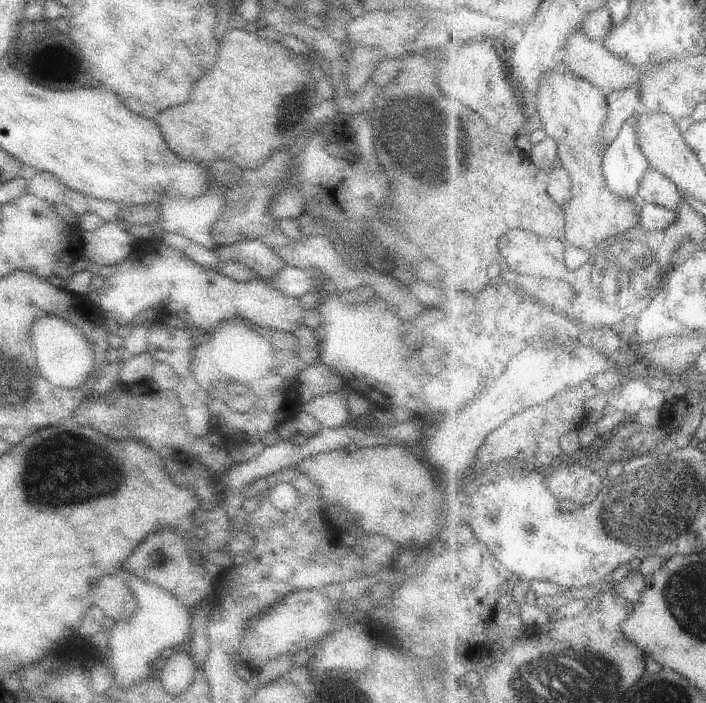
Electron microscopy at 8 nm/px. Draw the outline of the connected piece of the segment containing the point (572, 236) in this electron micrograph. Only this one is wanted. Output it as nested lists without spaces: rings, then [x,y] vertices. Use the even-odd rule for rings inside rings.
[[[554,69],[544,76],[540,94],[536,97],[537,112],[550,138],[560,142],[564,166],[574,176],[574,200],[565,206],[566,230],[564,241],[581,251],[593,252],[596,246],[641,225],[643,207],[635,200],[613,193],[602,172],[607,148],[600,145],[600,134],[609,116],[606,90],[599,88],[575,73]],[[594,248],[594,250],[592,250]]]

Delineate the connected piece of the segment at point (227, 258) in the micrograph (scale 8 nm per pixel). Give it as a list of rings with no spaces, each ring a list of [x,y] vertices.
[[[247,239],[237,244],[224,244],[214,250],[222,262],[242,262],[262,278],[272,278],[276,272],[285,270],[284,260],[256,239]]]

